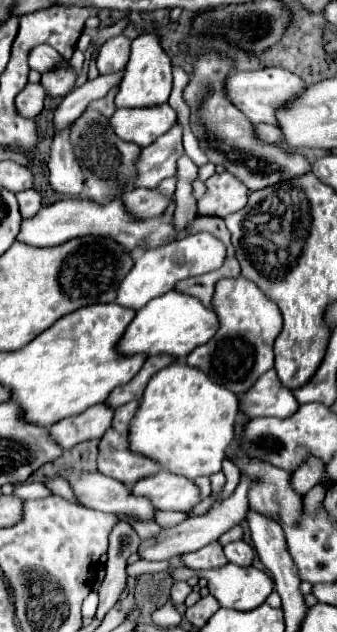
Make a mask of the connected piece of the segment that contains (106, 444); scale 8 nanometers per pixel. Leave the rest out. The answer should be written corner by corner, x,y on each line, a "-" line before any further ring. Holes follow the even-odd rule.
139,400
127,402
125,406
117,408
109,430
105,432
105,436
103,436
101,442
99,442
99,460
97,460
99,472
105,474
105,476
115,478
115,480
119,480
119,482
125,482
127,486
133,486
133,484
139,482
141,478
147,478
147,476
157,474
157,472
161,470
161,464
159,464
157,460
147,458
147,456
141,456
141,454
137,454
137,452
133,452
133,450
129,448
129,426
131,426
131,420
133,420
135,414
137,414
137,408
139,408
-
123,474
135,474
135,476
123,476

